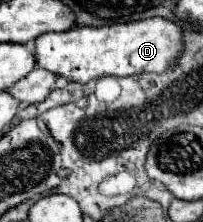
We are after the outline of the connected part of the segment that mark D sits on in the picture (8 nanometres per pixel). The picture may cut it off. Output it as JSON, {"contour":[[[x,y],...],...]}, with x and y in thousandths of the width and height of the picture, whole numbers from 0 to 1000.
{"contour":[[[729,81],[542,117],[374,117],[335,144],[207,153],[167,180],[167,261],[217,306],[335,369],[424,378],[502,342],[670,342],[700,324],[798,324],[857,288],[897,234],[897,126],[808,81]]]}

